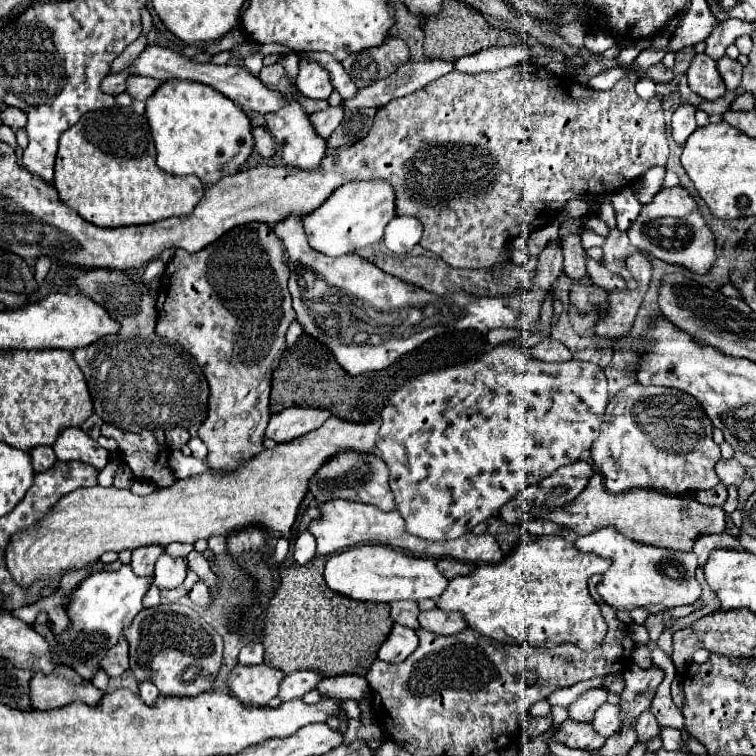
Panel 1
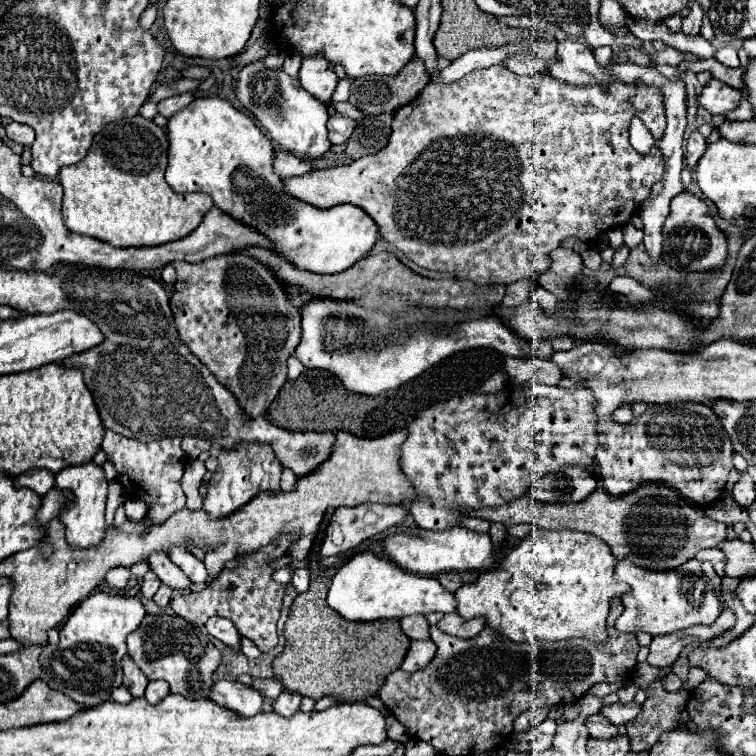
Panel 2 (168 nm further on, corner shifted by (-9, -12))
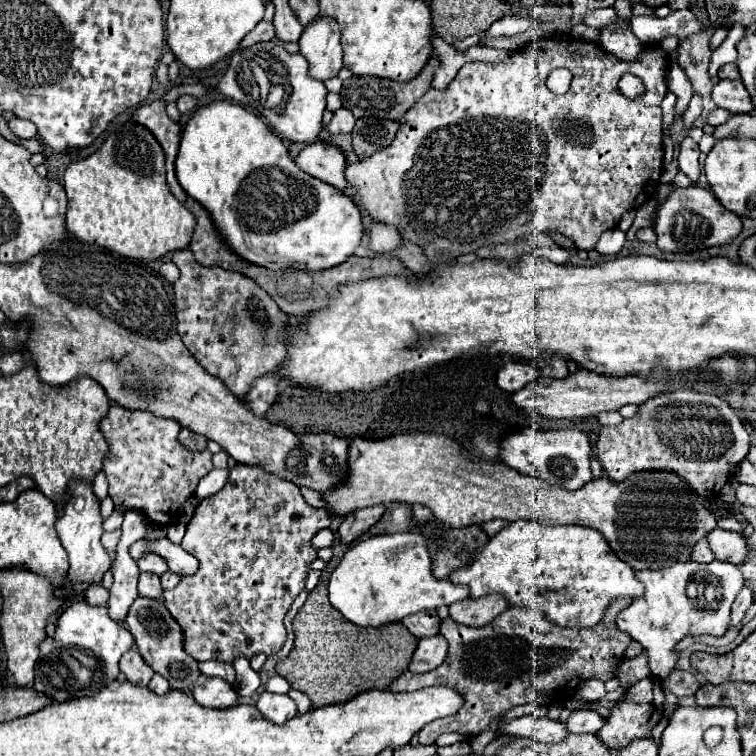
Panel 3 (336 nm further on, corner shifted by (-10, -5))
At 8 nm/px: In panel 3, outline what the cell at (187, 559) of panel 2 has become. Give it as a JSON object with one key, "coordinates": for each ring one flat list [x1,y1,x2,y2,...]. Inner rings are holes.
{"coordinates":[[180,521,168,527,167,537,175,544,181,544,182,538,185,535,187,524]]}

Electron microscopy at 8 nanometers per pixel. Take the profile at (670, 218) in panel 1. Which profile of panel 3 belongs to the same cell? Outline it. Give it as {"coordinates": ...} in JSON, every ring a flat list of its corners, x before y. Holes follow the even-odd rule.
{"coordinates":[[691,185,687,189,675,189,669,199,659,207,657,221,655,221,655,233,657,233,657,247,661,251,679,251,679,253,691,253,691,249,705,249,715,245,731,243,739,233,743,225,739,215,727,211,711,191],[705,225,705,229,703,229],[705,231,705,237,703,237]]}

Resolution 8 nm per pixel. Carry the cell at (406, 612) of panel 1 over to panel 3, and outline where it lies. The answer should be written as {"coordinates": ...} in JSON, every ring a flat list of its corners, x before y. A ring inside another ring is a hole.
{"coordinates":[[427,609,427,611,419,611,411,617,405,617,401,621,415,637,423,639,423,637,431,637,431,635,437,635,439,633,439,615,435,609]]}

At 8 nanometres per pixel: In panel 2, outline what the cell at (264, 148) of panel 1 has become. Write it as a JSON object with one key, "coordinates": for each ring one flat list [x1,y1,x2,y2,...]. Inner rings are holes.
{"coordinates":[[276,152,274,154,274,172,280,176,280,178,286,178,286,176,300,176,300,174,306,174,310,172,310,164,290,152]]}

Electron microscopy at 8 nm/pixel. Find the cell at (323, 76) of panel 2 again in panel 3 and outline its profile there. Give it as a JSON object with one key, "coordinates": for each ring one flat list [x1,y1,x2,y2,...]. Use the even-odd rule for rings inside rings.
{"coordinates":[[317,15,305,29,299,39,299,51,309,61,309,71,315,79,327,81,337,77,343,67,343,49,341,49,339,25,333,17]]}

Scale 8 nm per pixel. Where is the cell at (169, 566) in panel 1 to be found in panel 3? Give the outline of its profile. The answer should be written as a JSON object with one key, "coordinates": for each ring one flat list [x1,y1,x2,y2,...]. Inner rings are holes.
{"coordinates":[[147,553,143,555,139,561,137,561,137,567,139,571,147,571,147,573,165,573,167,571,167,563,159,557,159,555,153,555,153,553]]}

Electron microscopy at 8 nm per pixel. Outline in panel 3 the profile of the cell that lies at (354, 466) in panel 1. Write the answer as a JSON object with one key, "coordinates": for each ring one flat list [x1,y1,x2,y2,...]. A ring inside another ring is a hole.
{"coordinates":[[373,505,367,509,357,509,355,513,349,513,339,527,341,543,353,543,355,539,359,539,371,525,375,525,381,519,383,511,385,511,385,505]]}

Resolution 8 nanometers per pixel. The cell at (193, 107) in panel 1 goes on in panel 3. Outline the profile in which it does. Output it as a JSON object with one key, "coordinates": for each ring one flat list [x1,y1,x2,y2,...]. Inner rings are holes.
{"coordinates":[[213,101,187,121,175,173,185,193,209,211,221,241,243,261,271,271,287,267,303,271,331,269,351,257,365,235,359,207,339,189,303,173,265,121,231,101]]}

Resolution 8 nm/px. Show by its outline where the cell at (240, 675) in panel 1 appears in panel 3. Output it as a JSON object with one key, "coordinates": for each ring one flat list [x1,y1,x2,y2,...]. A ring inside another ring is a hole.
{"coordinates":[[207,679,203,685,195,687,191,691,193,699,201,705,201,707,209,707,209,709,223,709,223,707,233,707,237,705,237,691,233,685,225,683,223,679]]}

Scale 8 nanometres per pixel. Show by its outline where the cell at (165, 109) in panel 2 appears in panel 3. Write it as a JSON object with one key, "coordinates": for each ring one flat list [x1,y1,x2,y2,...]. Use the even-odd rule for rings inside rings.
{"coordinates":[[181,95,177,99,177,105,179,105,181,113,189,113,189,111,193,111,193,109,199,107,199,101,195,97,191,97,191,95]]}

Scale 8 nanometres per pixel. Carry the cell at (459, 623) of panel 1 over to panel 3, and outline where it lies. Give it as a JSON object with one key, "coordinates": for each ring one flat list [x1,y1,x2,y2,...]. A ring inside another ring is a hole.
{"coordinates":[[491,593,491,595,479,597,479,599,467,597,467,599,459,601,459,603,453,603,449,607,449,611,451,611,453,621,461,621,461,623,471,625,471,627,481,627,481,625,491,623,507,607,509,607,509,603,507,603,507,599,503,595]]}

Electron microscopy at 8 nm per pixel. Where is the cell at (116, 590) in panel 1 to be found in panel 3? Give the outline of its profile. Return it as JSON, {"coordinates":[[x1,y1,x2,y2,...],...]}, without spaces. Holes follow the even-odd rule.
{"coordinates":[[77,601,65,609,57,621,57,631,49,639,51,649,45,651,35,663,33,689,47,695,51,701,69,701,99,693,103,685,111,683,119,675,119,659,131,649,133,637,127,629,117,625,107,615,107,607,91,607,85,601]]}

